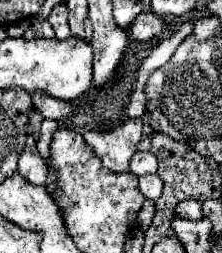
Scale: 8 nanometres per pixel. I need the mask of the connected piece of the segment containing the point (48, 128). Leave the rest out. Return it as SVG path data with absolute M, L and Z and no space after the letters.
M44 119L42 121L42 130L40 130L40 140L38 140L38 152L44 156L46 160L46 152L50 146L50 136L58 130L58 122L52 119Z

